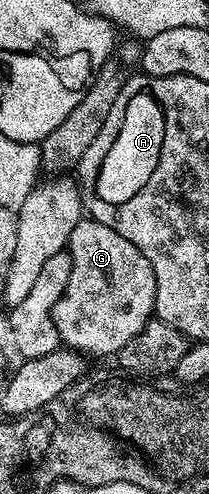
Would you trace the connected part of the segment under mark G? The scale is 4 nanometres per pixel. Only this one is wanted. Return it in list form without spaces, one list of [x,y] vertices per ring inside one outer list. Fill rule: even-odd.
[[[81,217],[78,225],[74,225],[66,250],[72,258],[70,281],[66,281],[66,289],[52,310],[60,342],[65,348],[89,356],[115,356],[153,318],[154,269],[150,269],[150,261],[122,233],[114,233],[114,229],[91,217]]]

